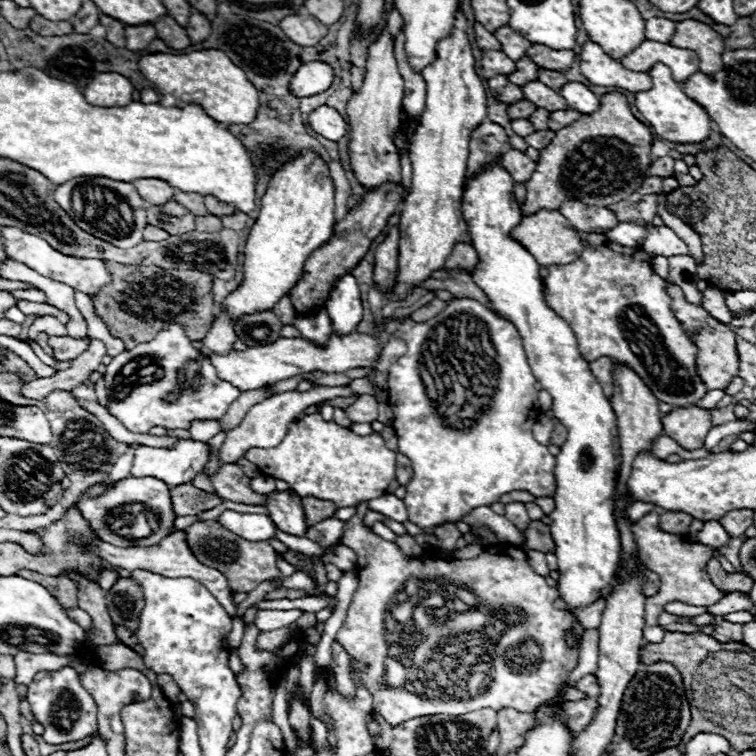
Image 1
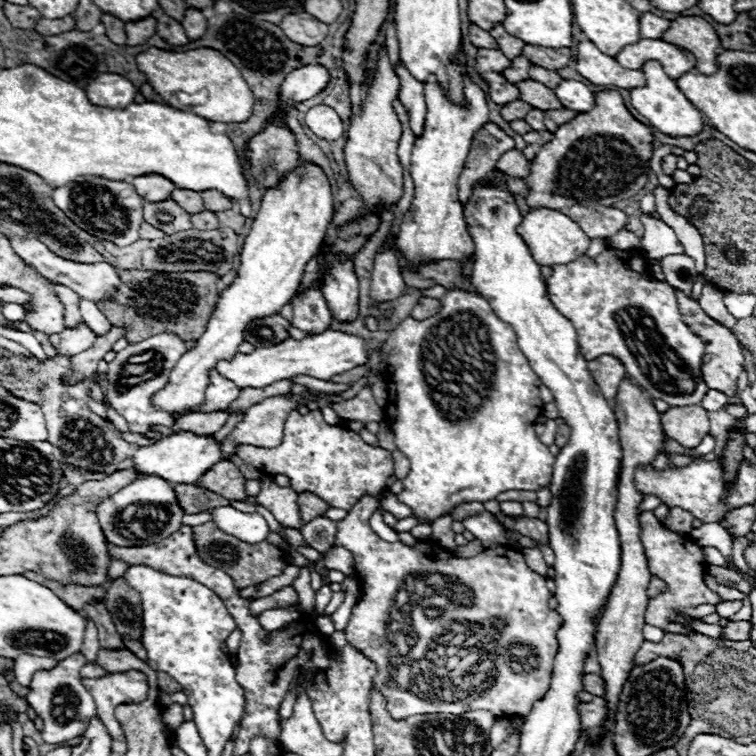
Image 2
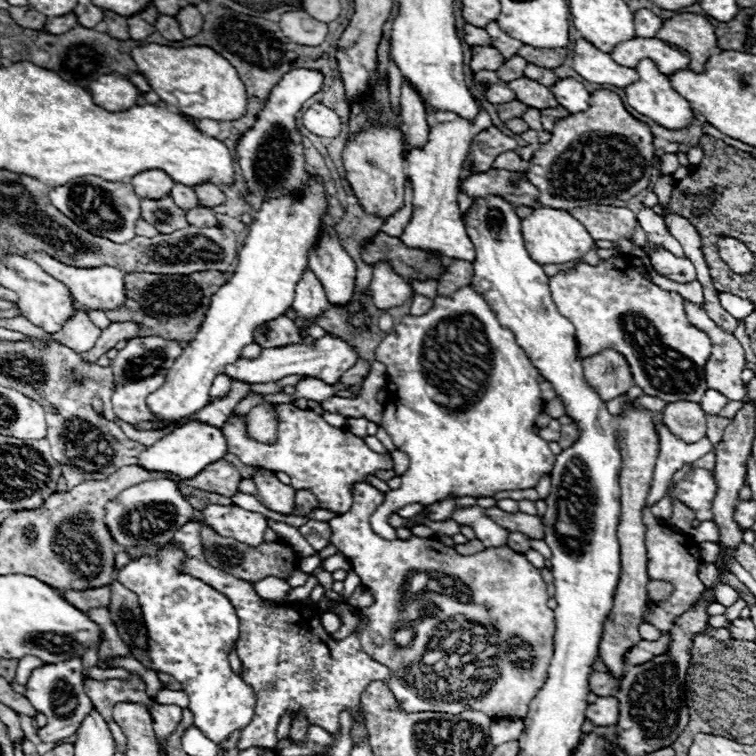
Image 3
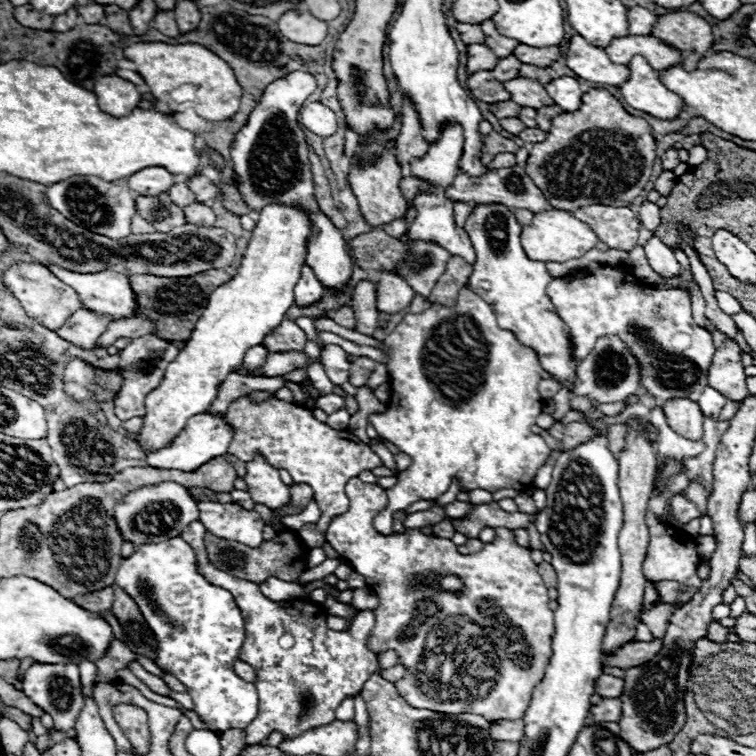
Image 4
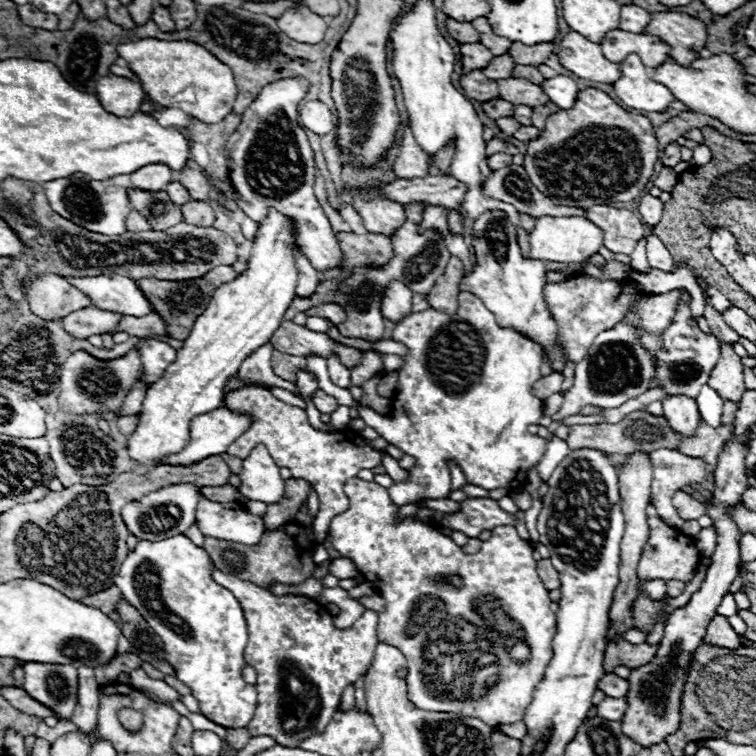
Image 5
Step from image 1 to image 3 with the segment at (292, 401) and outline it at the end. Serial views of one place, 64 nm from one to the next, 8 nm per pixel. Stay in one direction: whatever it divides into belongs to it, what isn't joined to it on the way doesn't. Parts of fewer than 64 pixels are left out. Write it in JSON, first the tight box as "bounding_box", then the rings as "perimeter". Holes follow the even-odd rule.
{"bounding_box":[248,404,276,442],"perimeter":[[[262,404],[250,410],[248,432],[258,442],[272,442],[276,438],[276,418],[270,412],[272,404]]]}

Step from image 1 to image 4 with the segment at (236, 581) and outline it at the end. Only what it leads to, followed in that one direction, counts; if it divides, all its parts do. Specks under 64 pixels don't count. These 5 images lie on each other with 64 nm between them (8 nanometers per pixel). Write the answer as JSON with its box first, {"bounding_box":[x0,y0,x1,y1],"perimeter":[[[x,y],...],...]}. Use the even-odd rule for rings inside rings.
{"bounding_box":[204,528,308,584],"perimeter":[[[288,528],[278,532],[272,540],[264,540],[258,548],[250,548],[250,546],[244,546],[244,544],[238,544],[232,540],[218,540],[218,544],[216,544],[216,536],[212,536],[208,532],[204,536],[204,544],[206,544],[210,564],[214,564],[216,568],[222,568],[224,572],[230,572],[232,576],[238,576],[242,580],[250,580],[254,584],[262,584],[270,576],[280,578],[284,582],[296,582],[298,576],[302,572],[306,572],[306,560],[308,560],[306,544],[302,544],[300,536]]]}

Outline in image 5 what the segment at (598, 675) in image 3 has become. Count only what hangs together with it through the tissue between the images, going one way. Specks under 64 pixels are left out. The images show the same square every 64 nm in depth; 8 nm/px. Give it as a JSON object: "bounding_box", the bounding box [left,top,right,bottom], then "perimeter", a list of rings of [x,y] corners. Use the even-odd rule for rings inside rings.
{"bounding_box":[598,674,630,698],"perimeter":[[[604,674],[598,682],[598,688],[606,694],[606,696],[612,696],[612,698],[622,698],[628,694],[630,686],[628,686],[628,680],[616,676],[616,674]]]}

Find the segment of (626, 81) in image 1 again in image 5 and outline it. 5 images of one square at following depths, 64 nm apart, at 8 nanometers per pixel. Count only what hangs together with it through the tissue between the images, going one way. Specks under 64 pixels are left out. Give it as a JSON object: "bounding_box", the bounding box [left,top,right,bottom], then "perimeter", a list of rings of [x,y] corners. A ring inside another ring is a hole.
{"bounding_box":[556,32,620,84],"perimeter":[[[568,32],[558,44],[556,52],[560,64],[574,72],[578,78],[586,78],[592,82],[612,84],[620,78],[620,66],[606,60],[600,46],[586,40],[578,32]]]}

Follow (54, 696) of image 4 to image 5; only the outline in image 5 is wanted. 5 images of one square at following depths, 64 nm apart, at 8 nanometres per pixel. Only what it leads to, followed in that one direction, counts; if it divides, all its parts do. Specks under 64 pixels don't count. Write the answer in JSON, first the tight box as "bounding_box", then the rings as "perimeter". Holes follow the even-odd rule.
{"bounding_box":[24,664,78,720],"perimeter":[[[34,664],[24,666],[24,690],[38,702],[52,708],[62,720],[70,720],[76,706],[78,672],[68,664]]]}

